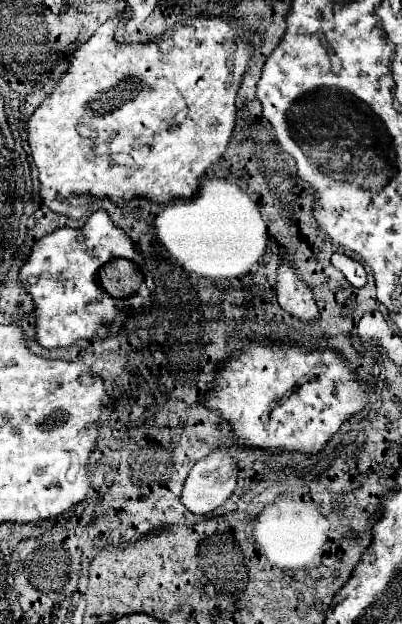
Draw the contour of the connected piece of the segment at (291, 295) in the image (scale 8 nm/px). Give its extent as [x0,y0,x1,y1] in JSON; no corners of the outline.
[277,265,321,323]

